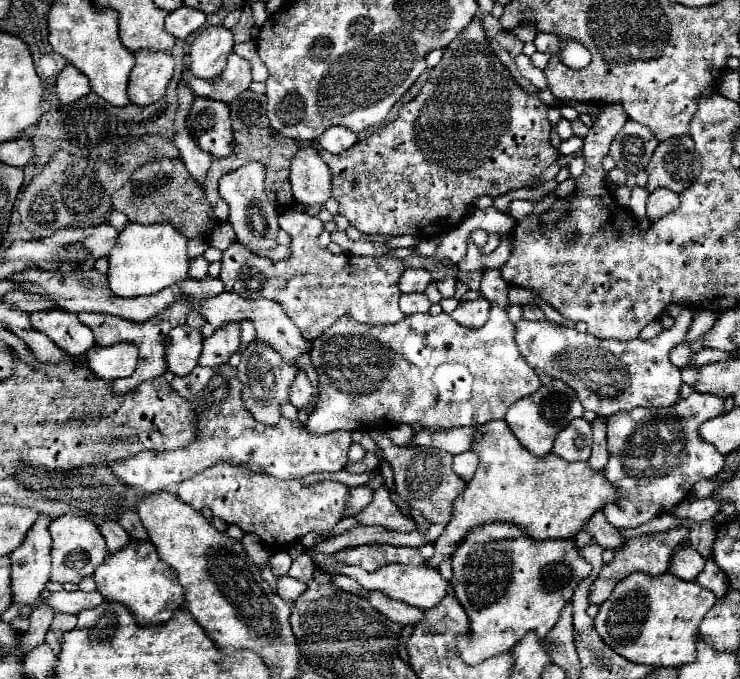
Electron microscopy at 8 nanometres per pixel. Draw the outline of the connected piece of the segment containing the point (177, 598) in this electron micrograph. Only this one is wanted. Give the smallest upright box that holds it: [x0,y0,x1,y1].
[94,540,184,626]

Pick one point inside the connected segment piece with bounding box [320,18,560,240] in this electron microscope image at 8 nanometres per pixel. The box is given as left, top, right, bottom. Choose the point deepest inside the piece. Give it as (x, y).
(472, 131)

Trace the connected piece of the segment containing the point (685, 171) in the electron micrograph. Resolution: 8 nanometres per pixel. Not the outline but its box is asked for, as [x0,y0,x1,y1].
[646,136,702,192]

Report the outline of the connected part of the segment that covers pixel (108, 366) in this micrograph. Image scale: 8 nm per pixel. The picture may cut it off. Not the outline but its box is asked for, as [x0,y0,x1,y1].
[86,342,138,380]

